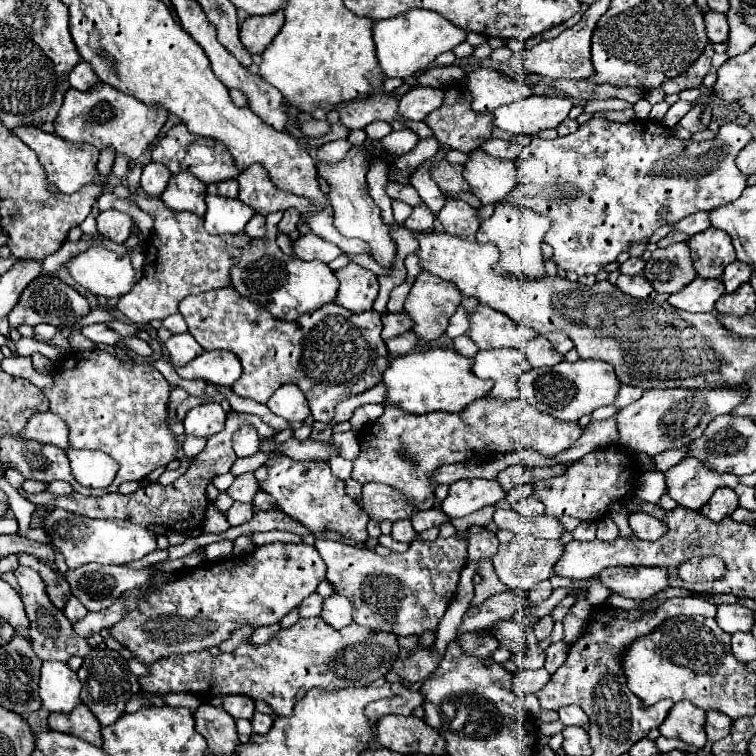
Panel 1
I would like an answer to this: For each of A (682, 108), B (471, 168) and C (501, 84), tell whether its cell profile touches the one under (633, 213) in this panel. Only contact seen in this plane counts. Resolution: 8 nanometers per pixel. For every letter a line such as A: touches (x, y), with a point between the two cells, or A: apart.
A: touches (665, 126)
B: touches (517, 181)
C: apart

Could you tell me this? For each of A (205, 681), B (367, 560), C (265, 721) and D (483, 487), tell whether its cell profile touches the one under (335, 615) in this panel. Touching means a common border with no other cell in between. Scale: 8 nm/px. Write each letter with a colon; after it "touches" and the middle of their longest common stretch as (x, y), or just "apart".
A: touches (332, 626)
B: touches (349, 602)
C: apart
D: apart

